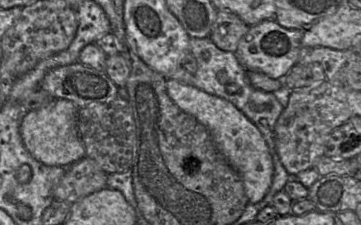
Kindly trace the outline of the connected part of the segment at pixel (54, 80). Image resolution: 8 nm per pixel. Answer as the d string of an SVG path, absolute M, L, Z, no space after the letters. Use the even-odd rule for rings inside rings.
M80 62L50 70L39 89L52 98L71 101L79 109L94 103L110 102L118 96L117 85L105 72Z

